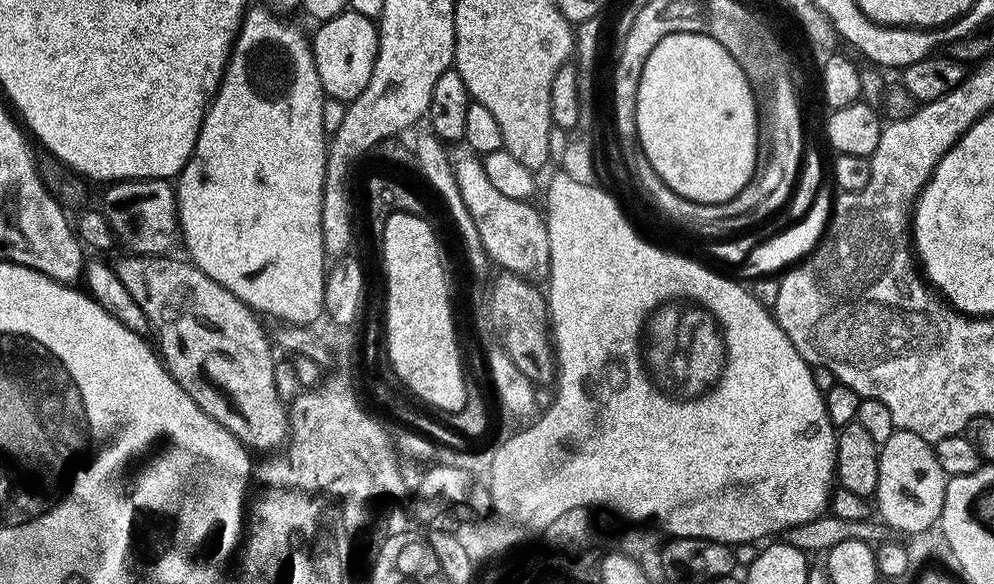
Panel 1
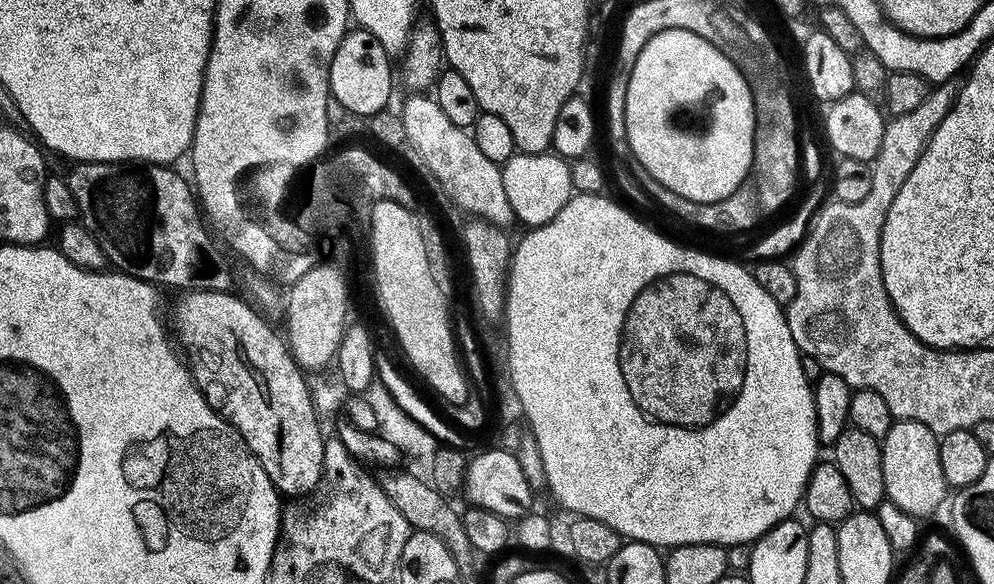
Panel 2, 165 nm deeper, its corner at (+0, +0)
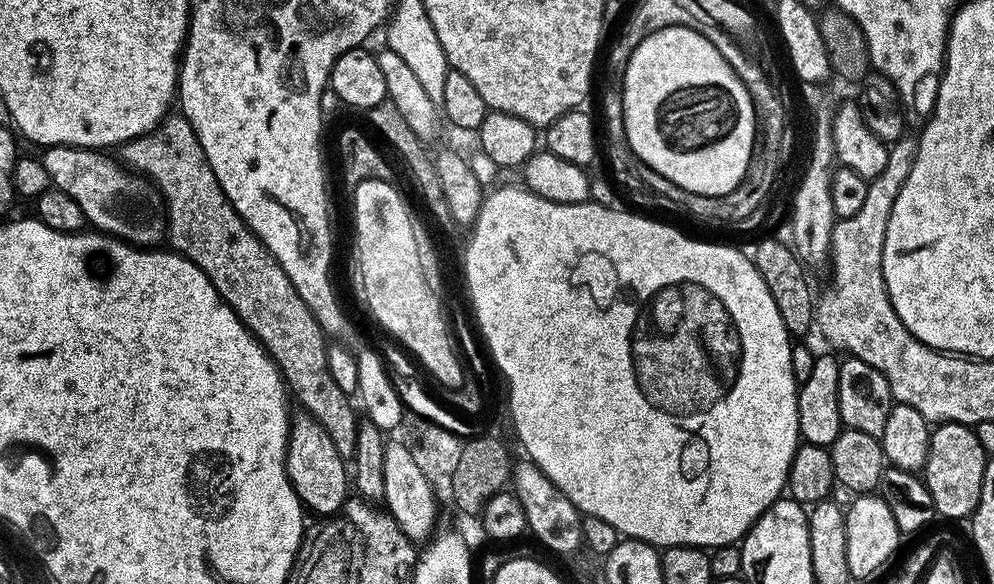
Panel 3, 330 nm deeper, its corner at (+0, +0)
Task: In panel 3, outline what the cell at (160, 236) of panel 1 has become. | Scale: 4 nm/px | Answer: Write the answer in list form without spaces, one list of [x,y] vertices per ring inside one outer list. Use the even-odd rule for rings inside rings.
[[[54,144],[43,149],[42,161],[49,174],[51,187],[62,190],[82,206],[85,221],[95,231],[114,236],[133,246],[160,246],[166,240],[166,209],[160,189],[148,179],[129,170],[123,163],[111,160],[111,155],[94,148],[75,148],[69,144]]]

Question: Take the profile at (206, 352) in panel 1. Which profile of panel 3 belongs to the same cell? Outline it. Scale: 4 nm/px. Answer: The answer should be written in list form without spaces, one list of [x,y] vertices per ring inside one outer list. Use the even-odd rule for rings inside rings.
[[[300,410],[297,413],[291,417],[288,429],[288,453],[284,459],[288,480],[309,513],[317,512],[320,516],[332,518],[349,499],[350,472],[344,469],[345,457],[334,450],[330,434],[326,434],[326,430],[322,430],[322,426],[307,412]]]

